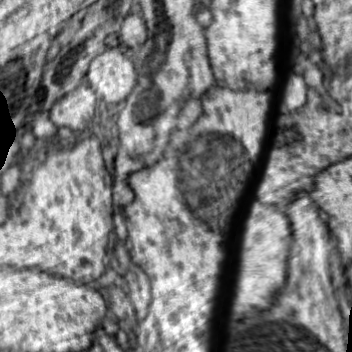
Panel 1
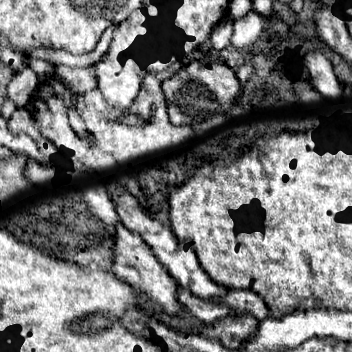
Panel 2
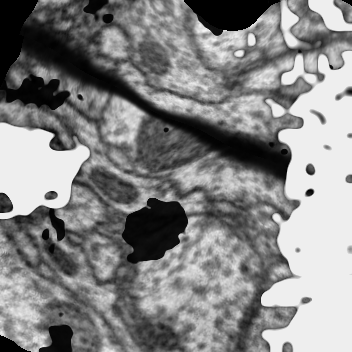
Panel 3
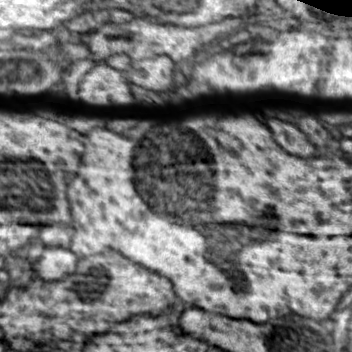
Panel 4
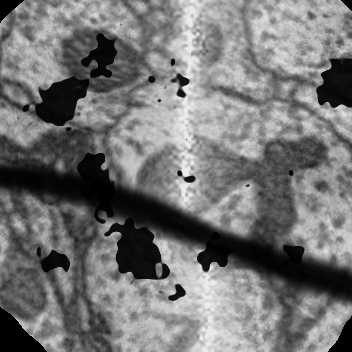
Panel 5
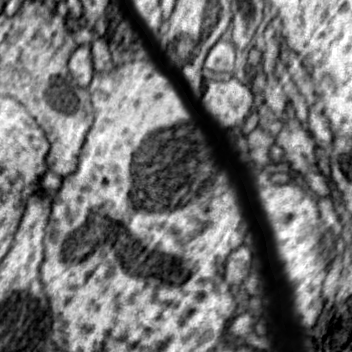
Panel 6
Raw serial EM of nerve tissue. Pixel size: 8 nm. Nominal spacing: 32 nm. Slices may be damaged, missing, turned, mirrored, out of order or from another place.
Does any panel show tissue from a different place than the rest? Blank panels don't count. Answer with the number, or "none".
2

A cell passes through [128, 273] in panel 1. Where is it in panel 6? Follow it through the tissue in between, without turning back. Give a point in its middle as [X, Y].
[236, 266]

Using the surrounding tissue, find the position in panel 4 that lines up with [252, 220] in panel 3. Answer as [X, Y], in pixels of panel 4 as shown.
[278, 118]

